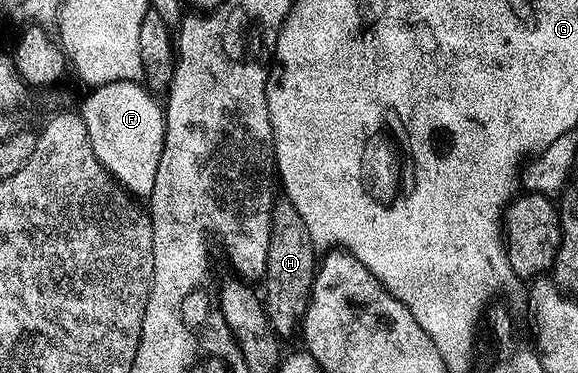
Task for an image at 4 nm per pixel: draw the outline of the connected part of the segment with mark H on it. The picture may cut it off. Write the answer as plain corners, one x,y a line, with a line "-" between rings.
284,197
274,198
271,209
271,238
268,242
267,265
262,278
265,287
263,302
271,328
278,336
289,334
300,322
308,306
309,294
312,291
313,279
317,268
316,248
310,242
303,225
303,217
299,217
299,209
291,205

